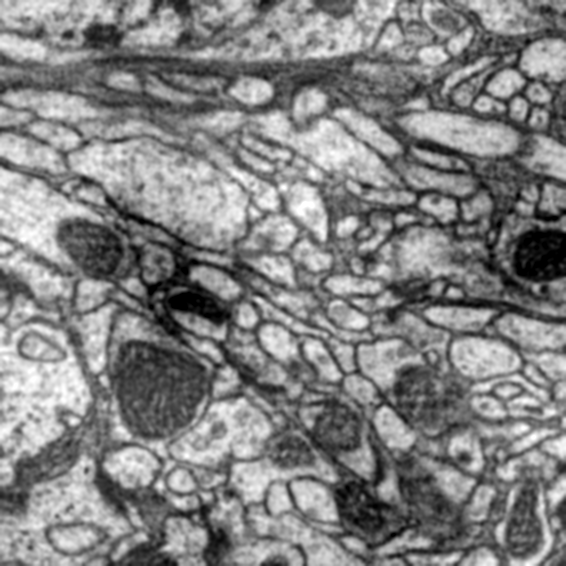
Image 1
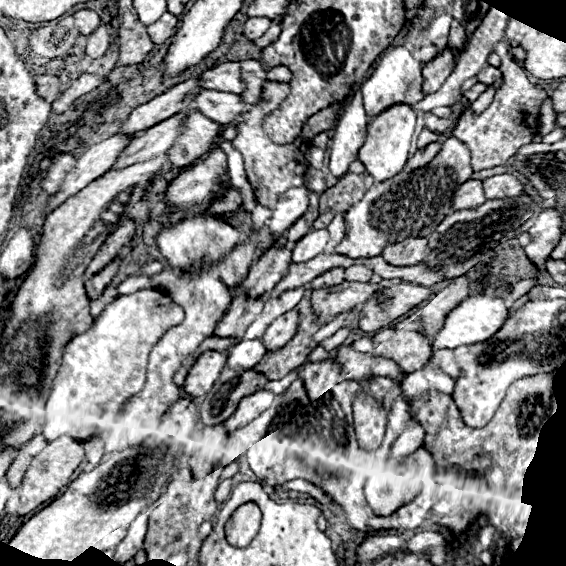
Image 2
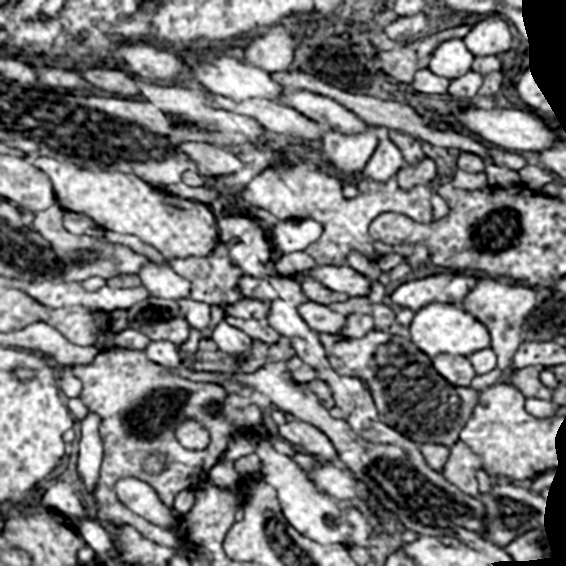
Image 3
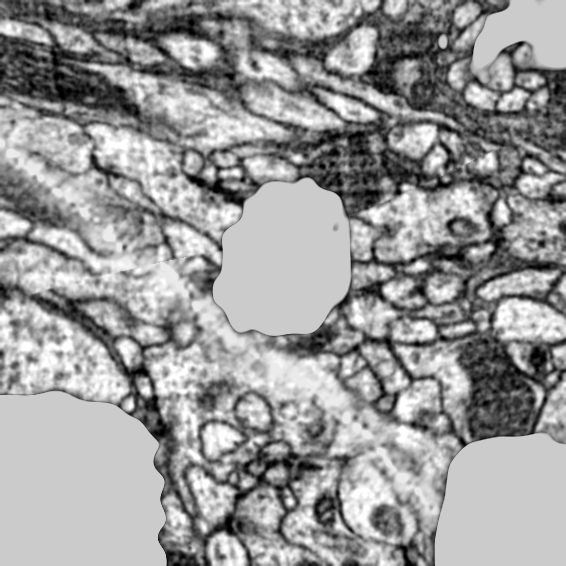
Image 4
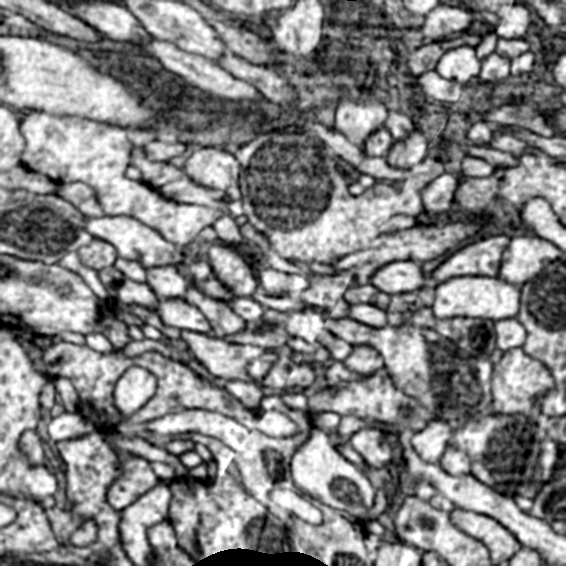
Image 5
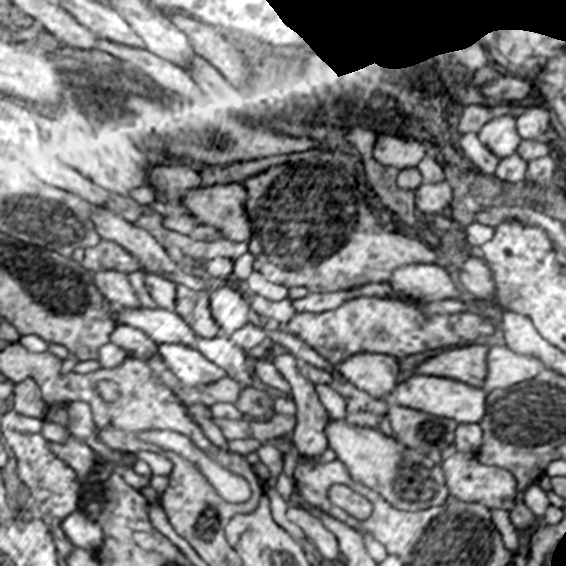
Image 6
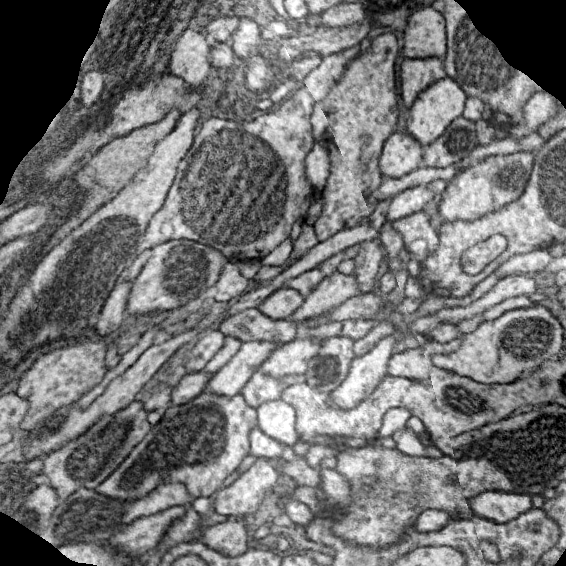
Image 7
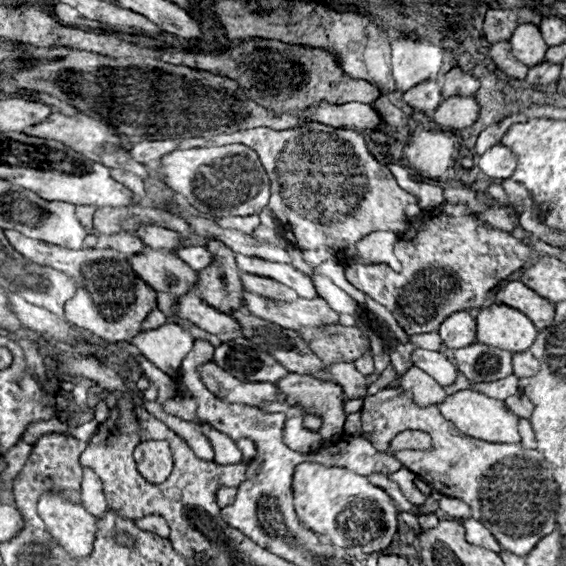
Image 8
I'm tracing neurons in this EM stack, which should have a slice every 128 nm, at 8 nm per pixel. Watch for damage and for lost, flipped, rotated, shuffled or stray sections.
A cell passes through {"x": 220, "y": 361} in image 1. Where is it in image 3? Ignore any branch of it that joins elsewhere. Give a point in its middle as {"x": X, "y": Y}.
{"x": 164, "y": 353}

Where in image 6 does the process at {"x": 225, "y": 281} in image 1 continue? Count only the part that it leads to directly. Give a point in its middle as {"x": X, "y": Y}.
{"x": 142, "y": 245}

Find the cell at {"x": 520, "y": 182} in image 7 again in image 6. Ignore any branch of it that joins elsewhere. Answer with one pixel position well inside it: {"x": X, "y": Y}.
{"x": 412, "y": 484}

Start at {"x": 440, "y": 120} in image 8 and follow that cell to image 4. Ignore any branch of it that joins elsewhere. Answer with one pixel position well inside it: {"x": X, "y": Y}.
{"x": 485, "y": 162}

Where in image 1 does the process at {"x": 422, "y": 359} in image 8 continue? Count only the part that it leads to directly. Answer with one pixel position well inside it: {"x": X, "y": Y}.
{"x": 339, "y": 311}

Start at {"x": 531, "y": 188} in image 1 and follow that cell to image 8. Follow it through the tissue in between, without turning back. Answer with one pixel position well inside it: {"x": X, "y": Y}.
{"x": 497, "y": 162}

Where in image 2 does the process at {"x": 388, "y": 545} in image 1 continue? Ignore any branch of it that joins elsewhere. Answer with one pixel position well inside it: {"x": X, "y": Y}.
{"x": 545, "y": 234}

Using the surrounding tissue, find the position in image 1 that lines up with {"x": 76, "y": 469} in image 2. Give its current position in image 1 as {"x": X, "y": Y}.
{"x": 54, "y": 176}

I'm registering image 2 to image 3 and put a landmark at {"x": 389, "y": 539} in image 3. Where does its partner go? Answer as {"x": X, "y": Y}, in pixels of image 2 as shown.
{"x": 522, "y": 255}

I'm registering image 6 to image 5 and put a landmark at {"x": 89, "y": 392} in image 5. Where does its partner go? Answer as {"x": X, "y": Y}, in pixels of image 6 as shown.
{"x": 47, "y": 393}

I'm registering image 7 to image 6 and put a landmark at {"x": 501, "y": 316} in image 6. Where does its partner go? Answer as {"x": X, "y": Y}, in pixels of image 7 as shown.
{"x": 384, "y": 34}

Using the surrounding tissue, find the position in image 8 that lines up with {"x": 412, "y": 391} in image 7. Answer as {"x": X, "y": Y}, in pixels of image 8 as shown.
{"x": 273, "y": 439}

